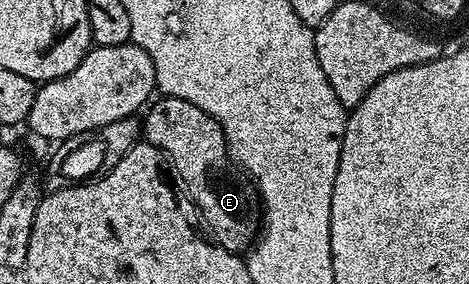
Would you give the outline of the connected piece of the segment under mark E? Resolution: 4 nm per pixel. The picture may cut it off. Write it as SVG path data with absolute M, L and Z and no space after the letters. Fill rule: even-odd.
M166 95L158 99L159 102L156 100L146 110L147 118L141 121L146 144L163 150L194 208L203 212L211 228L210 236L230 253L246 254L261 233L261 198L242 172L235 173L236 166L229 156L227 136L222 127L201 111L201 107L185 99Z

